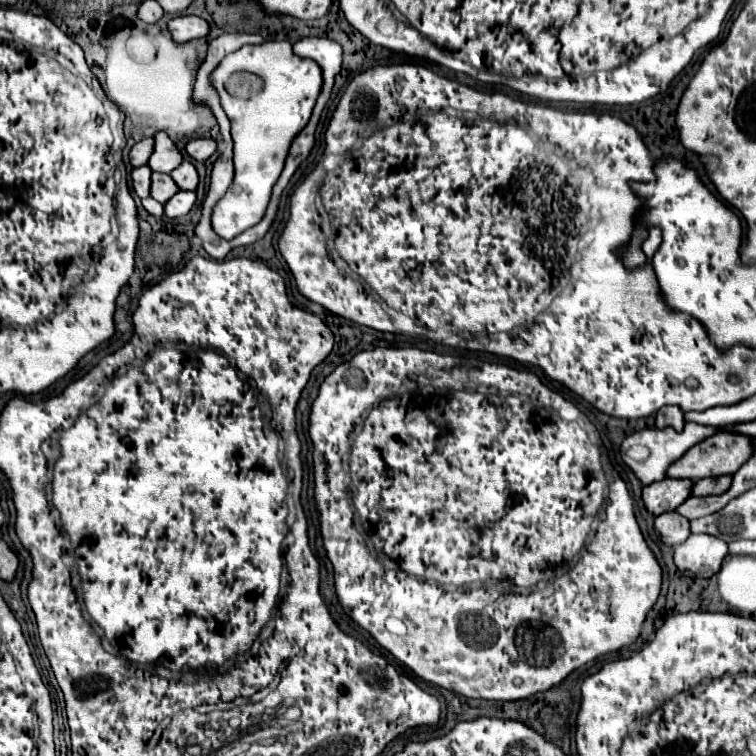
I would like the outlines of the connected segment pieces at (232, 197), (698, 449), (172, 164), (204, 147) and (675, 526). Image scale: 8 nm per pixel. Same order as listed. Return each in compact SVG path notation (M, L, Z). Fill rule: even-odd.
M266 41L262 45L244 45L230 53L212 73L212 81L232 123L236 169L234 183L214 207L212 227L220 237L234 239L262 221L272 187L284 169L290 141L310 121L322 91L322 69L316 61L294 55L288 41Z
M724 429L718 431L716 435L708 437L706 441L694 445L680 457L674 465L668 469L668 477L688 477L692 481L704 479L704 477L720 477L720 475L732 475L736 473L748 459L752 449L754 439L752 437L742 437L742 433L726 433Z
M156 133L156 145L154 145L154 153L148 161L148 165L152 167L152 171L158 173L172 173L184 159L182 151L176 147L176 143L166 135L166 133Z
M192 139L186 145L186 151L196 161L208 161L216 153L216 141L214 139Z
M670 511L670 513L658 515L656 521L654 521L654 527L660 533L662 541L666 545L672 545L672 547L680 545L690 535L690 523L678 511Z

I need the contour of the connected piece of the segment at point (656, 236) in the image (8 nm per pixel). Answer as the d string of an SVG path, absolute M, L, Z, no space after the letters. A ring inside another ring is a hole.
M652 227L652 229L650 229L650 235L648 235L648 239L646 239L646 241L644 241L644 245L642 245L644 253L652 257L652 255L654 255L654 251L660 247L660 241L662 241L662 233L660 233L660 229Z

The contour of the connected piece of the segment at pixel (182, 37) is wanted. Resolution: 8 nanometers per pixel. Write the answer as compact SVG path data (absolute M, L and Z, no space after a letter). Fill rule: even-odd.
M194 15L174 17L168 23L168 29L170 29L172 39L176 43L188 43L192 39L200 39L200 37L206 37L210 33L208 21L204 21L202 17L194 17Z

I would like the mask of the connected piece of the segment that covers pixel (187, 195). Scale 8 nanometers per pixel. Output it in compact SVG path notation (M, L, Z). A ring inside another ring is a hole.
M178 191L166 205L166 217L184 217L196 203L196 191Z

